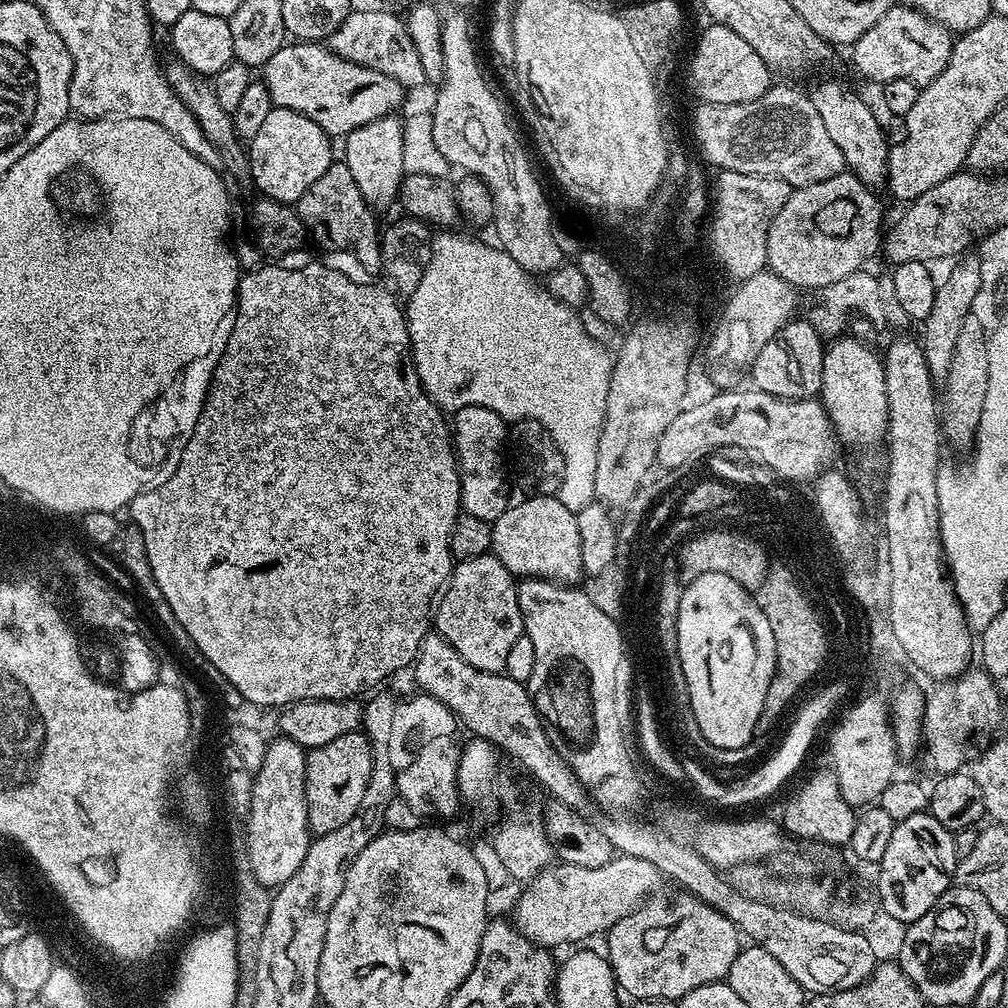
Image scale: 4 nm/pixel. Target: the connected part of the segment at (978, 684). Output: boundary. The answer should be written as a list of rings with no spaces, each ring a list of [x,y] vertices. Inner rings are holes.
[[[970,668],[961,676],[941,681],[922,706],[924,745],[922,757],[935,771],[943,774],[961,769],[966,746],[973,732],[996,729],[1004,718],[1004,701],[990,675],[982,668]]]

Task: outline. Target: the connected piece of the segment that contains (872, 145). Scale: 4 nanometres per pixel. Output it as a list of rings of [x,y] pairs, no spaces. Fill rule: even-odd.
[[[824,80],[810,92],[814,110],[822,117],[830,138],[842,150],[842,158],[847,171],[857,176],[863,184],[869,186],[883,185],[888,178],[888,149],[890,140],[884,137],[884,128],[872,108],[856,92],[851,92],[844,84],[836,80]]]

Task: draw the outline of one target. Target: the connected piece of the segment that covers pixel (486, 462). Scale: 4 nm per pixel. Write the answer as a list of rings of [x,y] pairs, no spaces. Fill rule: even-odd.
[[[466,406],[451,417],[452,443],[456,450],[456,463],[460,466],[460,503],[463,511],[477,519],[497,520],[507,510],[508,484],[504,481],[506,464],[506,421],[503,416],[486,410],[486,406]]]

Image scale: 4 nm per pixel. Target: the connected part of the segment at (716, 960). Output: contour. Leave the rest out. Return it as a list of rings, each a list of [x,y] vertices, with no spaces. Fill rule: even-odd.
[[[682,894],[684,896],[676,896],[673,900],[656,900],[657,898],[649,899],[640,907],[633,909],[630,914],[626,914],[626,918],[622,918],[614,927],[609,928],[606,933],[608,939],[608,949],[606,955],[608,963],[612,965],[612,972],[616,976],[616,983],[621,993],[627,994],[632,1000],[649,1000],[650,998],[662,998],[663,1000],[674,1000],[679,1002],[686,994],[690,994],[690,990],[698,990],[698,986],[703,984],[718,984],[727,977],[728,971],[732,967],[734,960],[739,955],[742,949],[742,933],[736,927],[734,922],[730,922],[730,918],[726,918],[712,905],[707,904],[704,900],[691,894]]]

